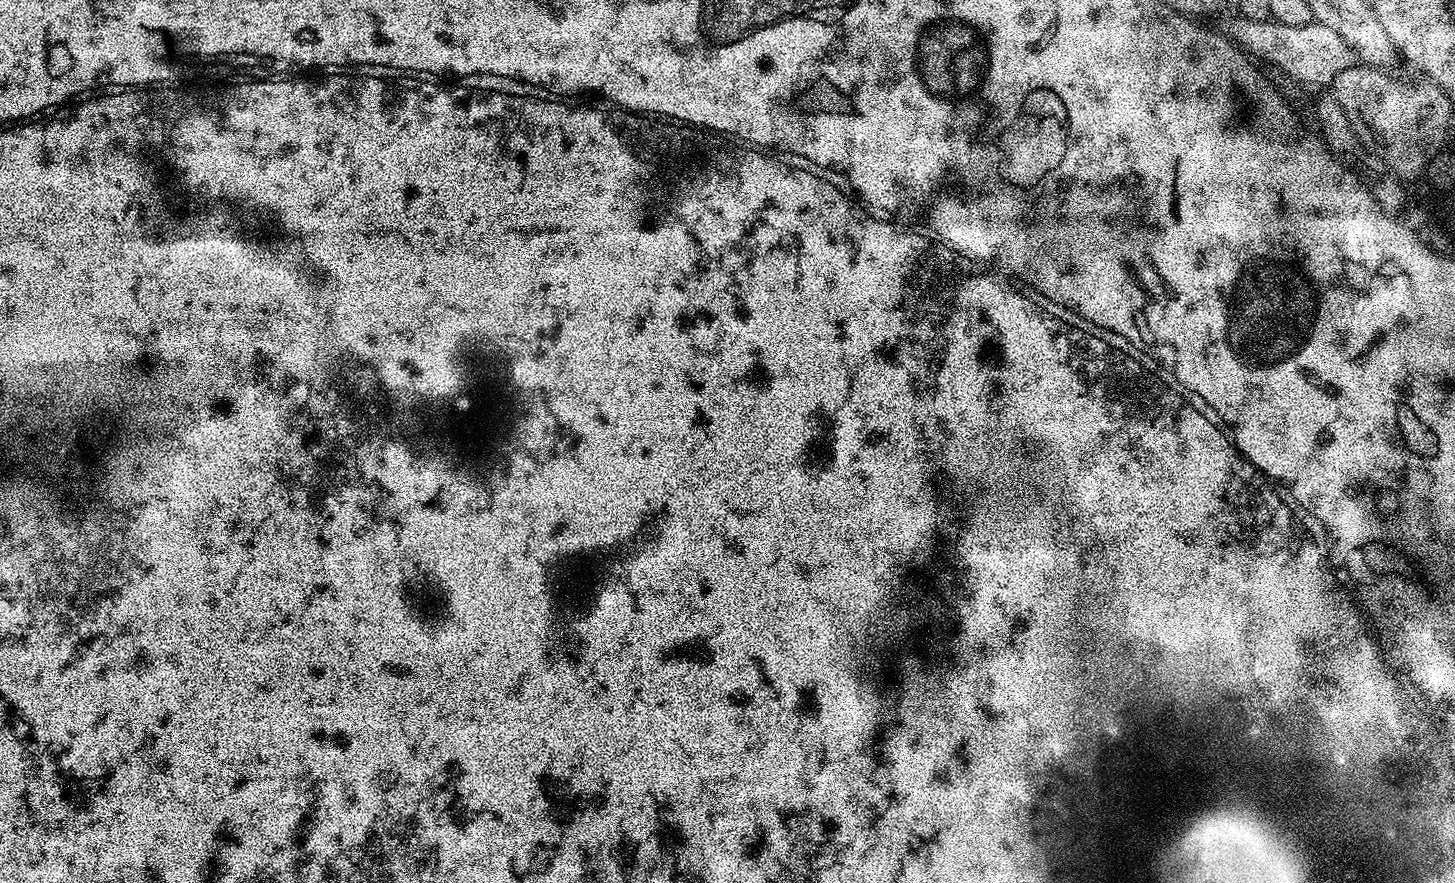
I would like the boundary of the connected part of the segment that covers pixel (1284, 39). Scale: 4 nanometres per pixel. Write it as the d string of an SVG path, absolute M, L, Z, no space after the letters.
M1236 18L1230 31L1233 44L1244 49L1249 56L1257 61L1265 60L1265 65L1281 68L1288 76L1289 81L1297 80L1300 84L1324 84L1330 86L1338 74L1350 70L1354 66L1354 53L1336 31L1330 26L1318 23L1306 26L1286 26L1277 20L1266 22L1250 22L1243 18Z

